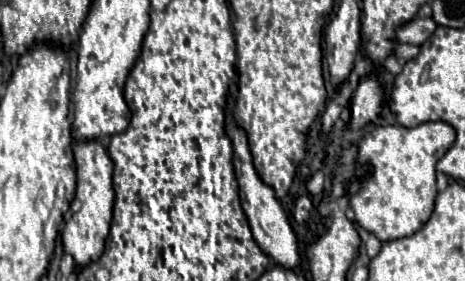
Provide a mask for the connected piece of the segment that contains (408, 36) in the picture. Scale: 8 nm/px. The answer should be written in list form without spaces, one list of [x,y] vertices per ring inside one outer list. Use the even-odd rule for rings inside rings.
[[[418,16],[398,32],[398,40],[408,42],[408,44],[422,44],[434,34],[434,30],[436,30],[436,22],[432,18]]]

